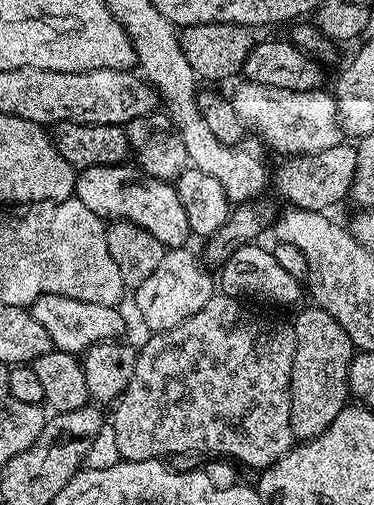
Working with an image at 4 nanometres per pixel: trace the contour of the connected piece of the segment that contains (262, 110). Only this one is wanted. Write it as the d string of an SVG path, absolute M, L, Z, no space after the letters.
M246 80L240 83L240 86L229 94L233 108L237 108L237 116L241 116L244 127L255 126L256 132L273 149L283 154L281 156L316 154L344 141L345 135L339 124L335 99L328 91L326 94L326 89L293 92Z

